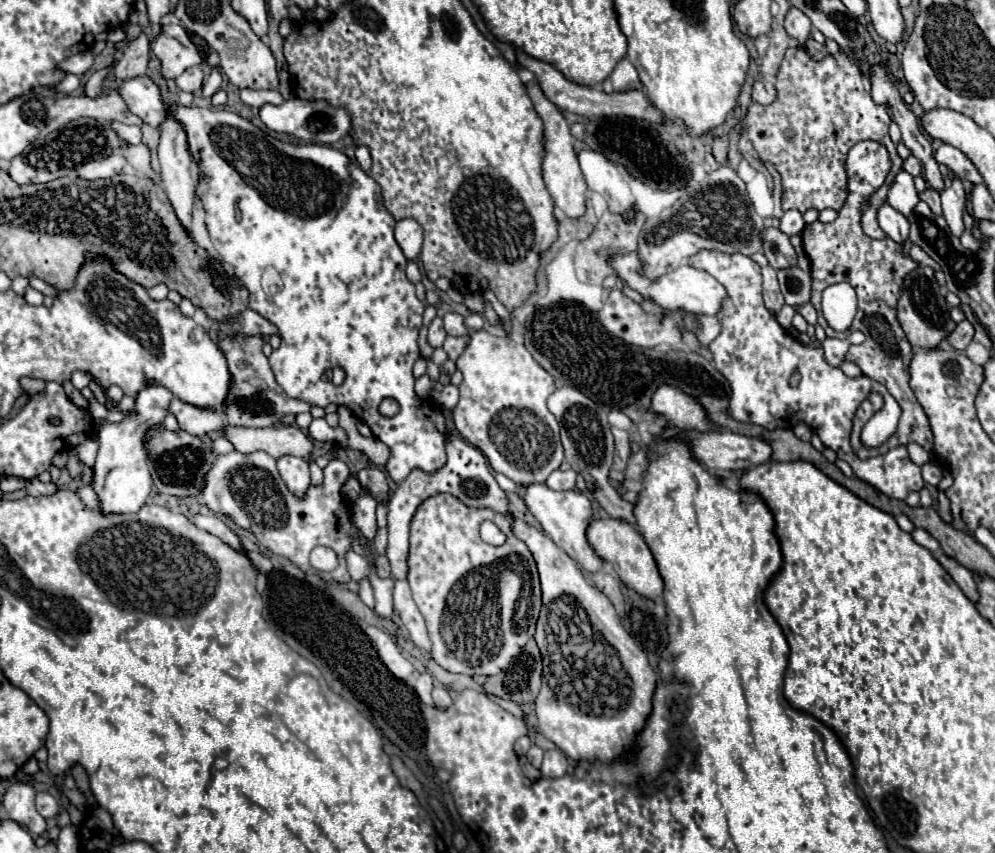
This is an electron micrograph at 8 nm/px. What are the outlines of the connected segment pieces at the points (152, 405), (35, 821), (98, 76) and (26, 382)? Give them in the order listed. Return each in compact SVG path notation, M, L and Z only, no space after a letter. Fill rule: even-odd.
M151 386L139 392L137 404L129 416L119 422L111 424L105 422L97 432L99 454L91 474L91 488L99 496L101 512L103 514L123 514L123 512L139 512L151 492L151 474L147 468L147 458L143 452L145 430L159 428L159 422L167 416L167 406L173 400L173 394L161 386Z
M13 782L3 794L3 808L7 816L23 826L27 826L33 834L45 832L45 818L35 810L36 791L33 785L25 782Z
M101 70L101 72L95 72L91 78L89 78L89 82L85 84L85 94L87 96L97 96L99 92L101 92L101 84L103 84L103 80L105 80L105 76L107 76L107 72L105 70Z
M21 378L21 386L25 388L27 394L37 394L37 392L43 392L45 382L43 380L35 380L35 378Z

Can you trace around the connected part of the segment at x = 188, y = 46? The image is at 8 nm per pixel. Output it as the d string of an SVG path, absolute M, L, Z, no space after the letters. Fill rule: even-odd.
M165 24L157 40L151 42L151 54L163 64L163 76L175 80L181 72L203 62L201 52L195 48L183 26Z

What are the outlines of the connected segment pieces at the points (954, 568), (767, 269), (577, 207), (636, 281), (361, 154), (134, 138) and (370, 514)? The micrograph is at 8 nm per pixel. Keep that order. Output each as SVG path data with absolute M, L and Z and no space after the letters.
M947 554L937 556L937 560L939 560L939 564L949 572L949 576L957 582L957 586L965 592L965 596L967 596L969 600L977 602L979 596L977 596L977 588L975 588L975 582L973 582L971 572L969 572L967 568L963 568L955 558L951 558L951 556L947 556Z
M757 252L751 256L759 266L761 266L761 274L763 274L763 300L765 300L765 306L767 310L777 316L779 310L783 308L783 294L779 292L779 284L777 284L777 276L775 276L775 270L771 268L771 264L767 262L767 258Z
M529 84L527 92L529 92L531 100L533 100L533 106L535 106L537 114L543 120L543 126L545 126L545 158L543 158L545 186L547 186L549 194L553 196L555 204L565 212L565 216L581 218L585 214L585 210L587 210L585 200L587 200L589 188L587 188L587 184L583 180L583 174L579 170L579 162L577 162L577 156L575 156L575 150L573 150L575 138L571 136L569 124L563 118L563 114L559 112L559 108L551 100L547 100L547 96L541 92L541 88L537 84Z
M637 252L625 254L625 256L615 256L611 260L617 276L627 282L631 288L635 288L637 292L641 292L645 298L651 298L655 304L659 304L661 308L667 310L675 310L675 308L685 308L689 312L695 314L717 314L723 300L727 300L727 290L709 274L705 274L703 270L695 270L691 266L679 266L667 274L661 276L661 280L657 282L649 282L645 276L639 274L639 256Z
M357 146L355 158L357 158L359 166L361 166L365 172L371 170L371 154L369 154L369 148L367 148L367 146Z
M109 122L109 126L115 128L119 138L125 140L127 144L141 144L141 128L139 126L127 126L121 122Z
M365 490L361 492L361 496L353 502L353 524L357 526L357 530L361 532L361 536L367 540L365 548L371 548L373 546L373 540L375 540L375 534L377 534L377 522L375 522L375 508L377 508L377 502L375 498L371 498Z

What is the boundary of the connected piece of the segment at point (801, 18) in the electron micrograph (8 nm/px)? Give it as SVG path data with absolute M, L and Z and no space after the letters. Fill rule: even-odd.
M791 8L785 16L785 30L793 40L797 40L799 44L805 44L811 34L811 20L801 10Z

